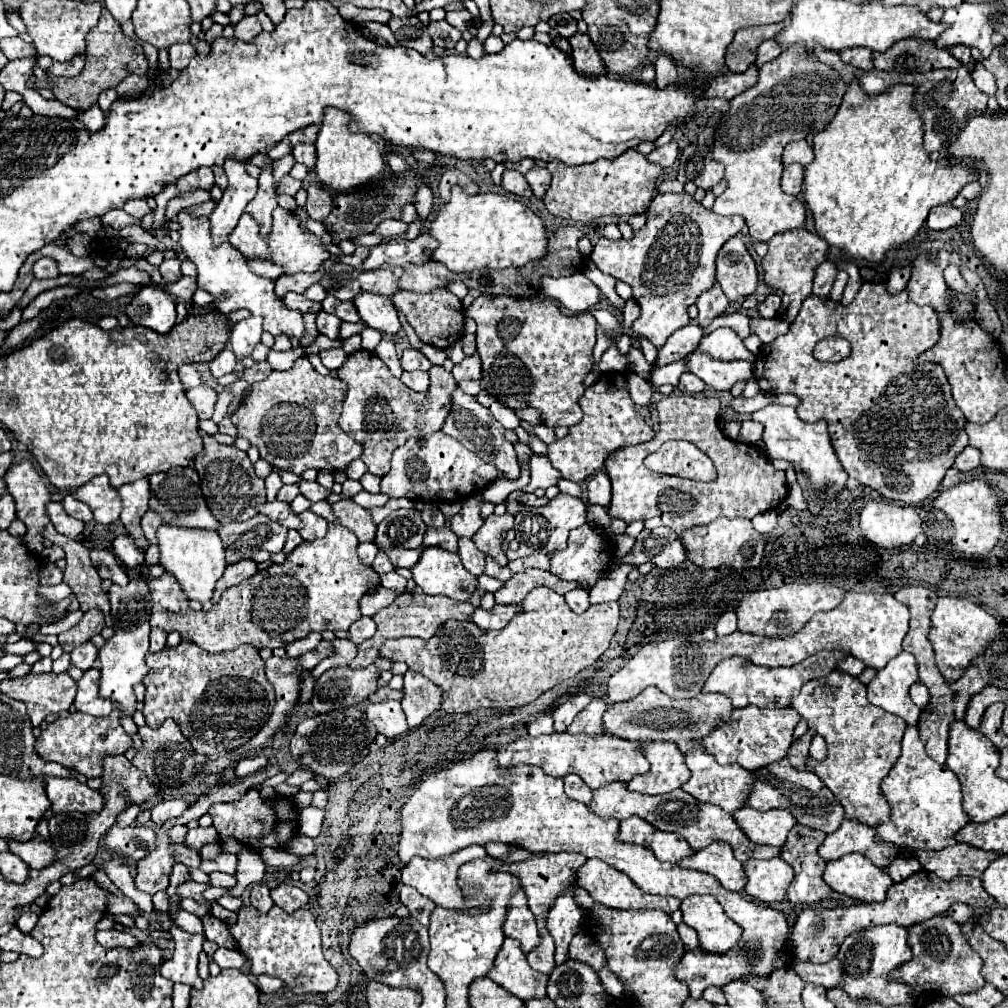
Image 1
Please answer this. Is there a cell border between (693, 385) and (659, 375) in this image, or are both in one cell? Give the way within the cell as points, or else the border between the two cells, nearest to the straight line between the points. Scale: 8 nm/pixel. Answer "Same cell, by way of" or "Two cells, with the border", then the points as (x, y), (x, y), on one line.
Two cells, with the border (676, 387), (678, 386), (680, 377), (686, 371)

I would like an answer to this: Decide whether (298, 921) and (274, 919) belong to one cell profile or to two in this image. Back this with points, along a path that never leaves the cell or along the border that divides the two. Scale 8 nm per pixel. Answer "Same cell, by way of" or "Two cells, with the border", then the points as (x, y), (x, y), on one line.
Same cell, by way of (286, 926)

